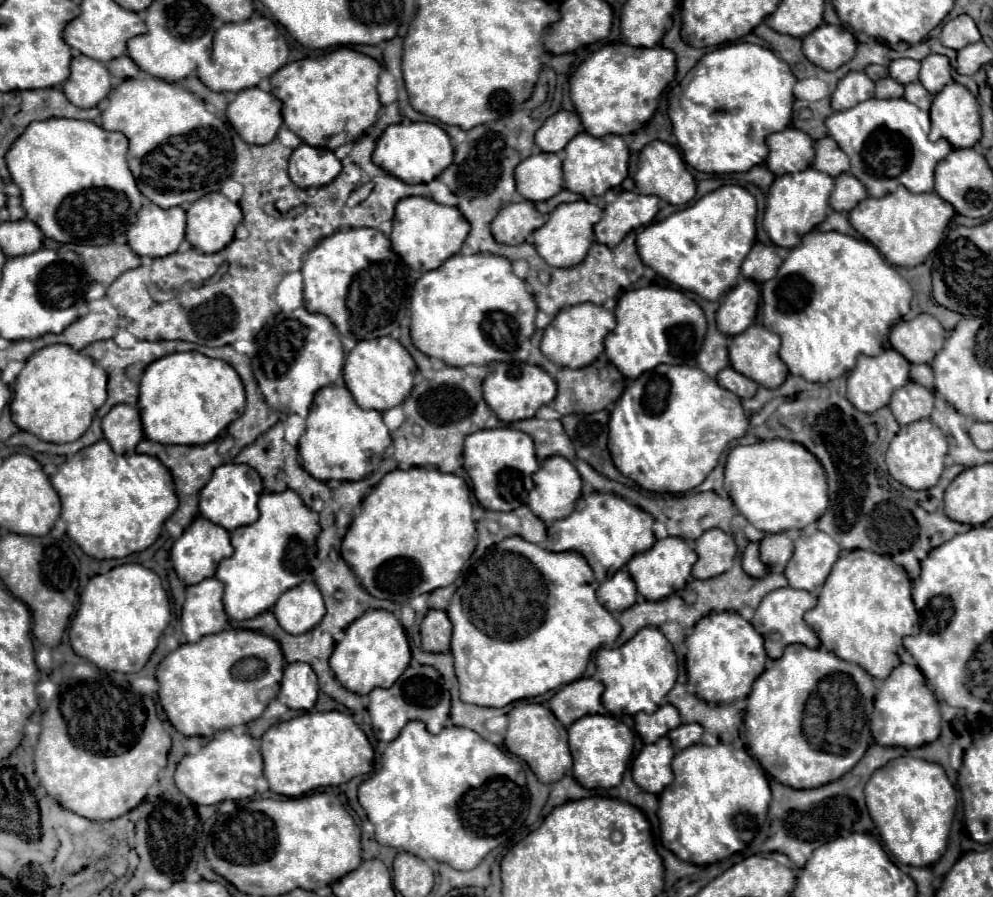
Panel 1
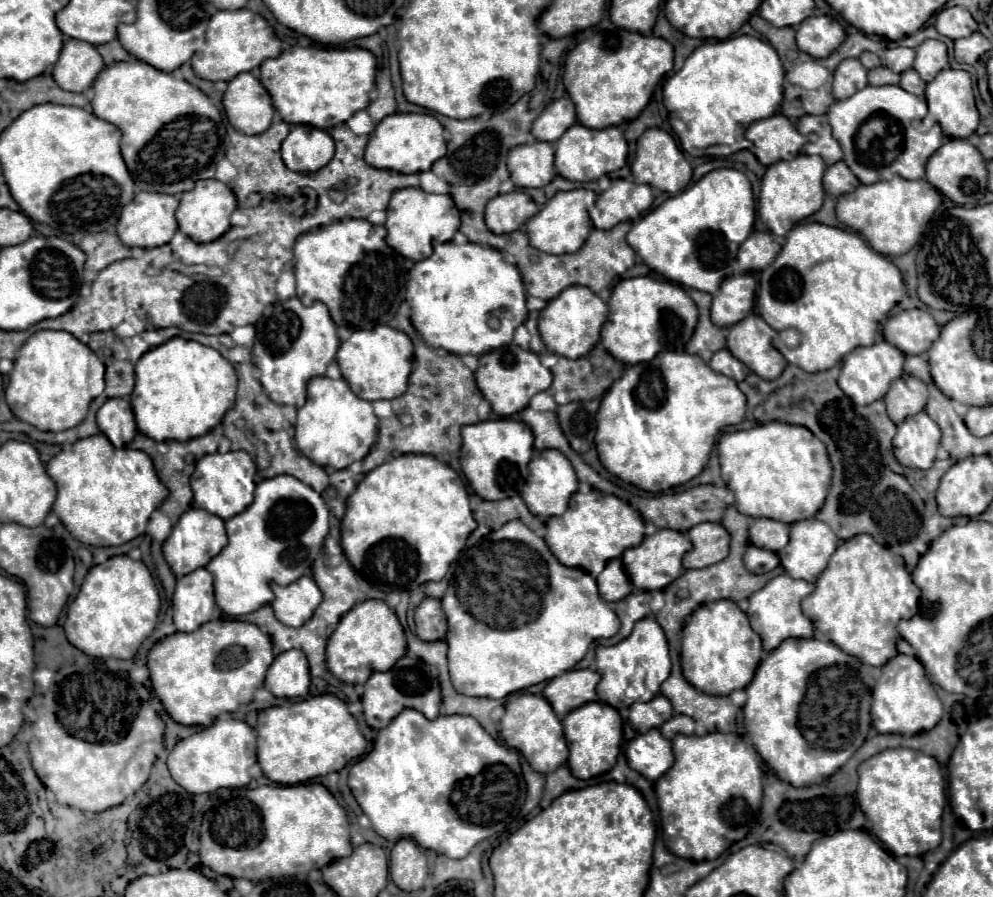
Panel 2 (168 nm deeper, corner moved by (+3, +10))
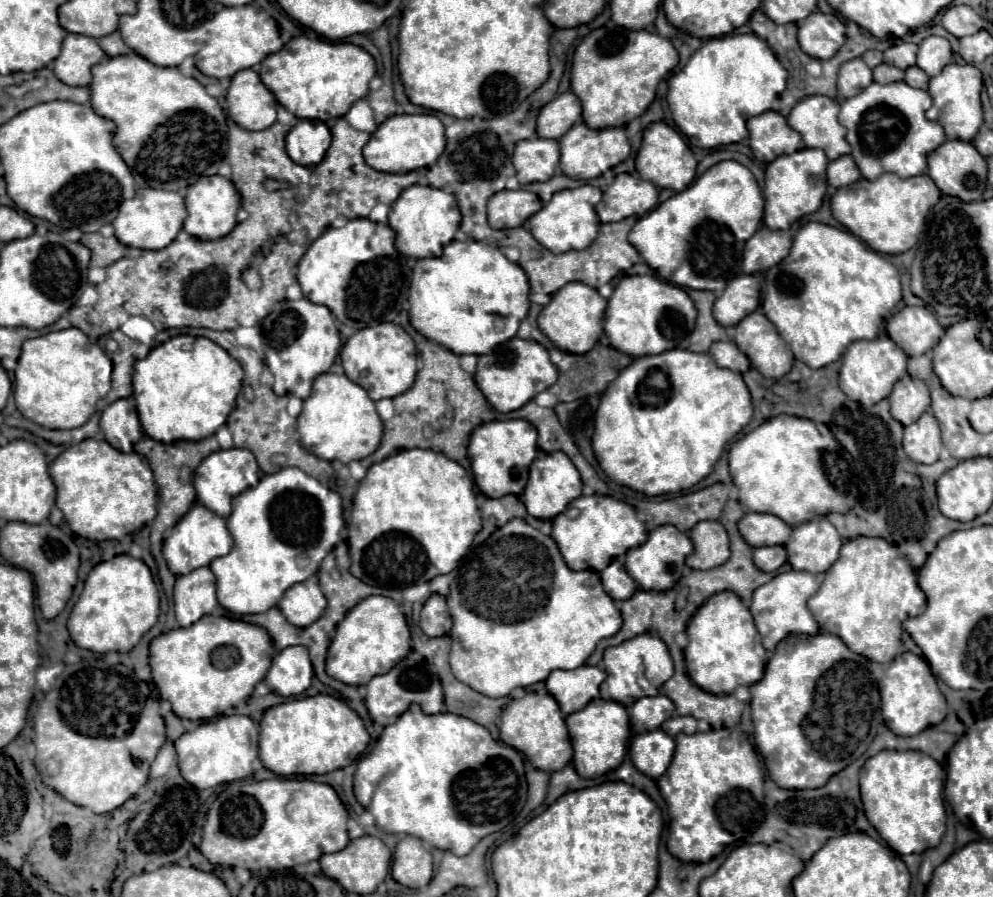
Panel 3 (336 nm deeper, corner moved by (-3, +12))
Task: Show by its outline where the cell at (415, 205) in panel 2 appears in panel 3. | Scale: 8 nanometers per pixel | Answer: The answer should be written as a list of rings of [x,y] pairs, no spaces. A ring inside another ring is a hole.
[[[410,185],[390,207],[388,225],[396,231],[396,249],[414,259],[424,257],[440,257],[442,247],[454,239],[454,233],[460,227],[460,209],[456,197],[442,189],[434,189],[430,185]]]

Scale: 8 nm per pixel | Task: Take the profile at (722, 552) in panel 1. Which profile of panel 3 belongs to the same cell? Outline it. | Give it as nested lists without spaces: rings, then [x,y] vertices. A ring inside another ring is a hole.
[[[700,521],[690,531],[690,539],[694,553],[686,557],[686,565],[692,569],[712,569],[730,557],[730,539],[720,521]]]

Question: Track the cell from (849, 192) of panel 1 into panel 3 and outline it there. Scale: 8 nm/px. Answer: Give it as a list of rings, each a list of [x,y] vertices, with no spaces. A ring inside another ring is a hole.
[[[850,155],[846,157],[838,157],[836,161],[830,161],[828,165],[828,185],[832,189],[840,189],[846,185],[852,185],[854,181],[860,181],[862,175],[856,167],[856,163],[852,161]]]

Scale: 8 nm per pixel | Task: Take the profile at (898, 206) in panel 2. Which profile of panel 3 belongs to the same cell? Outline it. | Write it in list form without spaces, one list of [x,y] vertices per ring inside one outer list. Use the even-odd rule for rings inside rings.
[[[884,173],[878,181],[860,179],[846,189],[838,189],[832,199],[832,215],[870,249],[896,255],[912,249],[927,229],[927,217],[940,199],[940,189],[928,175],[900,179],[896,173]]]

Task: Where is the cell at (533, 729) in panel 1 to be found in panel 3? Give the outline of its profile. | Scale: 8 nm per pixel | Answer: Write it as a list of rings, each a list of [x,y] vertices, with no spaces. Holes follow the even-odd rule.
[[[543,682],[530,688],[517,688],[510,694],[510,703],[502,711],[500,739],[506,745],[524,753],[536,769],[542,769],[546,773],[560,771],[572,761],[572,745],[564,723],[564,715]]]

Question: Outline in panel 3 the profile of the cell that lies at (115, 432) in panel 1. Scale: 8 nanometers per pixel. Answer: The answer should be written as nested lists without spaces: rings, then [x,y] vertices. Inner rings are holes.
[[[118,399],[110,403],[100,417],[104,439],[118,451],[132,451],[132,445],[142,437],[136,405],[132,399]]]

